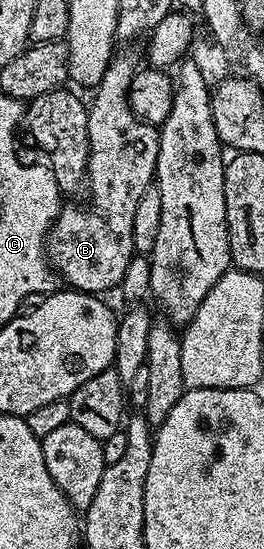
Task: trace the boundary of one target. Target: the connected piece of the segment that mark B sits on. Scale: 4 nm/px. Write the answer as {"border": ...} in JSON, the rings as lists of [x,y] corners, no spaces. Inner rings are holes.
{"border":[[[118,53],[109,62],[107,72],[103,72],[101,85],[96,87],[93,103],[88,103],[89,111],[89,172],[87,191],[89,207],[62,205],[61,213],[53,222],[47,239],[47,257],[54,270],[70,287],[84,290],[86,294],[100,295],[101,290],[120,287],[127,264],[131,263],[135,251],[131,240],[131,227],[135,220],[135,208],[143,192],[154,181],[159,156],[159,134],[148,122],[142,122],[129,106],[129,85],[136,76],[139,63],[129,54]]]}

